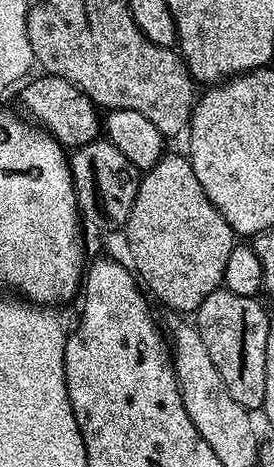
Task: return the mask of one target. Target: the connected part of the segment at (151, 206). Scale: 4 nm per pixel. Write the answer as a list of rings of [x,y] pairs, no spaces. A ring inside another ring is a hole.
[[[163,154],[154,168],[143,174],[124,234],[126,243],[130,246],[129,262],[137,278],[144,284],[145,290],[155,300],[158,298],[160,302],[167,303],[171,312],[194,313],[204,301],[204,297],[208,297],[208,293],[223,286],[224,264],[228,261],[228,253],[232,253],[236,245],[236,236],[228,221],[224,221],[224,217],[212,205],[212,201],[208,201],[204,185],[200,185],[196,173],[192,173],[189,158],[185,154],[170,154]]]

